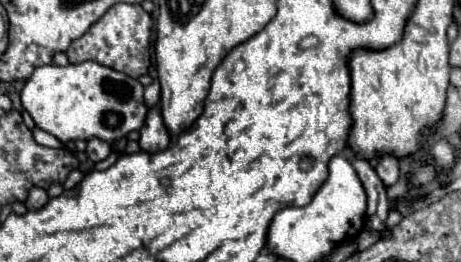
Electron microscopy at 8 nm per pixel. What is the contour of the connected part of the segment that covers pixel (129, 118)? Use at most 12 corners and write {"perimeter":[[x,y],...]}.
{"perimeter":[[86,61],[20,91],[60,141],[114,143],[148,115],[144,85]]}

